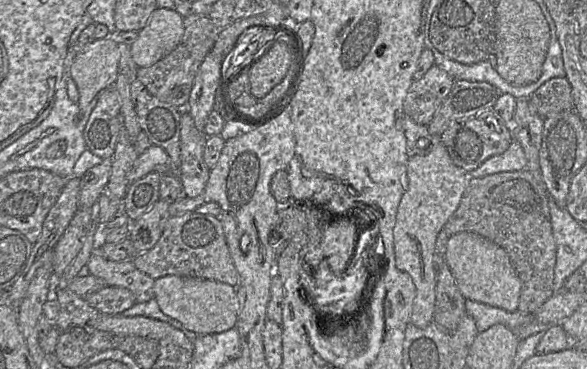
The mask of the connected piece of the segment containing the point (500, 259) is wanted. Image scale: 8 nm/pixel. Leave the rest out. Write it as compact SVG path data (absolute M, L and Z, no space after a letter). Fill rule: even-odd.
M460 232L449 238L445 260L465 299L508 312L517 311L521 281L508 253L503 248L476 233Z

